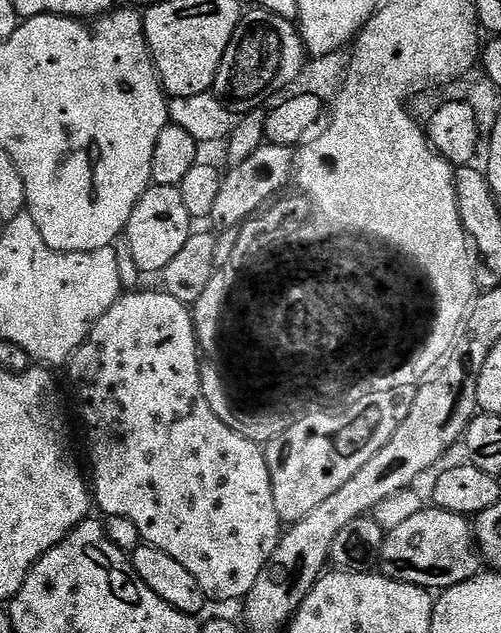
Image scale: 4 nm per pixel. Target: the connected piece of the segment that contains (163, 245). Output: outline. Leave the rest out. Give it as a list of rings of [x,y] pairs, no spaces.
[[[151,185],[136,204],[124,231],[124,242],[130,245],[130,258],[142,270],[160,272],[184,248],[192,233],[192,219],[184,208],[181,189],[177,186]]]

